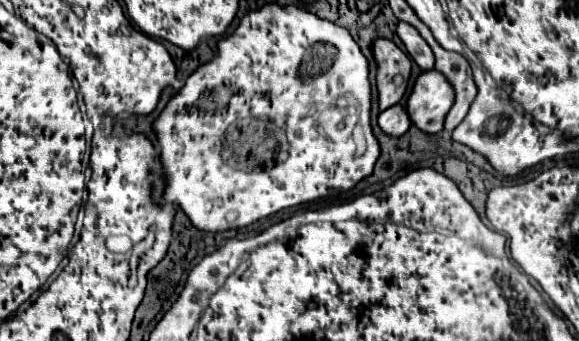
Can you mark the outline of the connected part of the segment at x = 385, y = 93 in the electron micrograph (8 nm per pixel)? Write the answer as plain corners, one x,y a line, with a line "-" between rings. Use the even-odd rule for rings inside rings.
376,39
372,51
374,51
374,63
378,67
376,73
378,107
380,111
384,111
402,99
408,85
412,61
388,39

